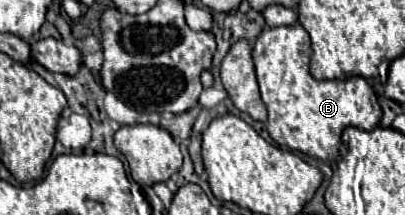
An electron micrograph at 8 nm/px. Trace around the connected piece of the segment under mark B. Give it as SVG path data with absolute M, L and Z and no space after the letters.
M300 23L290 25L290 27L266 27L266 31L262 31L262 35L256 39L254 67L256 67L256 75L258 75L262 101L268 109L266 129L268 129L270 137L280 145L286 145L294 151L302 151L304 155L310 155L310 157L318 157L322 161L334 161L334 159L338 159L342 131L350 125L364 129L364 131L378 127L378 123L382 119L382 109L376 101L374 89L362 77L352 77L352 79L344 79L344 81L314 79L308 69L310 57L312 57L310 37Z

